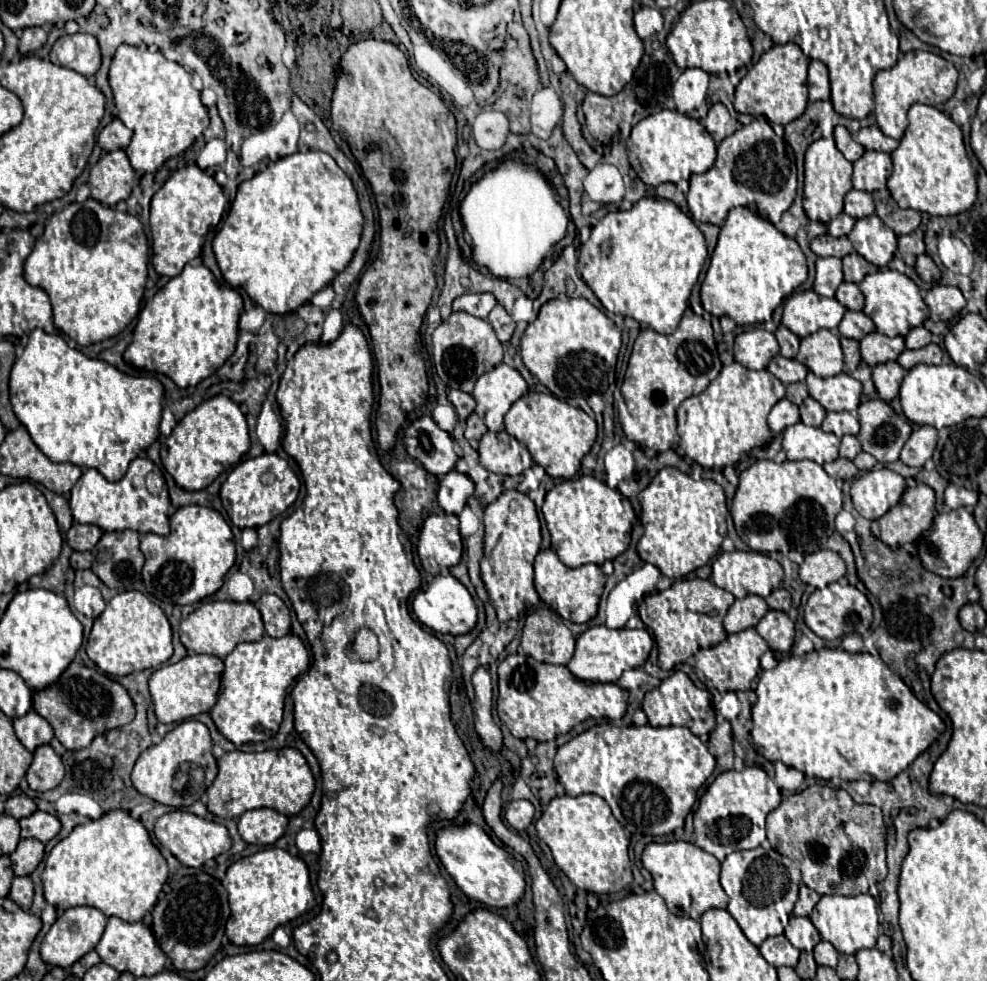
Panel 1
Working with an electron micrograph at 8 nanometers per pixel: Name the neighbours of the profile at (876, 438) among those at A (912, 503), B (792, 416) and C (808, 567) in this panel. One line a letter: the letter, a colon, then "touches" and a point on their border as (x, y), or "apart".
A: apart
B: apart
C: apart

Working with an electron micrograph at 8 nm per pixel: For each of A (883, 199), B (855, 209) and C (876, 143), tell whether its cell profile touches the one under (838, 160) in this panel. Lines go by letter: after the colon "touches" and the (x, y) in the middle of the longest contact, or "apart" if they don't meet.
A: apart
B: touches (844, 198)
C: apart

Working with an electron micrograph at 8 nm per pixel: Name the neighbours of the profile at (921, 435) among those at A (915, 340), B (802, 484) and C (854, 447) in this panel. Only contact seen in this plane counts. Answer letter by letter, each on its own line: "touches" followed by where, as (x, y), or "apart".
A: apart
B: apart
C: apart

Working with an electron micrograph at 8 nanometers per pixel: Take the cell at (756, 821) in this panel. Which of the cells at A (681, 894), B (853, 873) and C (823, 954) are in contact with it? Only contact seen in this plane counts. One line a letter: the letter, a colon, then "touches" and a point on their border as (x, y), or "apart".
A: touches (706, 851)
B: touches (766, 818)
C: apart

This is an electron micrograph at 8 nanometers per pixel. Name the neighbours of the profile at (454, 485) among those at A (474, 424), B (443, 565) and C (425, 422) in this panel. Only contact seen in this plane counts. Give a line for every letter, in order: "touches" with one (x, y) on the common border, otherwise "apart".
A: apart
B: touches (448, 512)
C: touches (445, 473)

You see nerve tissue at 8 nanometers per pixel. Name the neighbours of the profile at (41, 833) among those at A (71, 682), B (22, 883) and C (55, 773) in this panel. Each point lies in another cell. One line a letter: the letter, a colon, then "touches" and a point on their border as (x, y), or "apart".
A: apart
B: apart
C: apart

